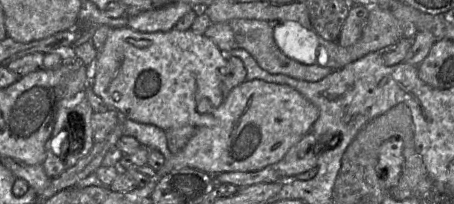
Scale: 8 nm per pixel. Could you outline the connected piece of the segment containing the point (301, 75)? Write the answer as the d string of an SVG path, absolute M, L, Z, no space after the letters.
M231 19L224 22L211 23L204 35L210 38L226 55L233 49L244 49L248 51L258 65L271 74L283 74L297 80L316 82L334 71L329 67L319 66L317 64L302 64L282 53L273 36L276 24L278 23L269 23L263 20Z

